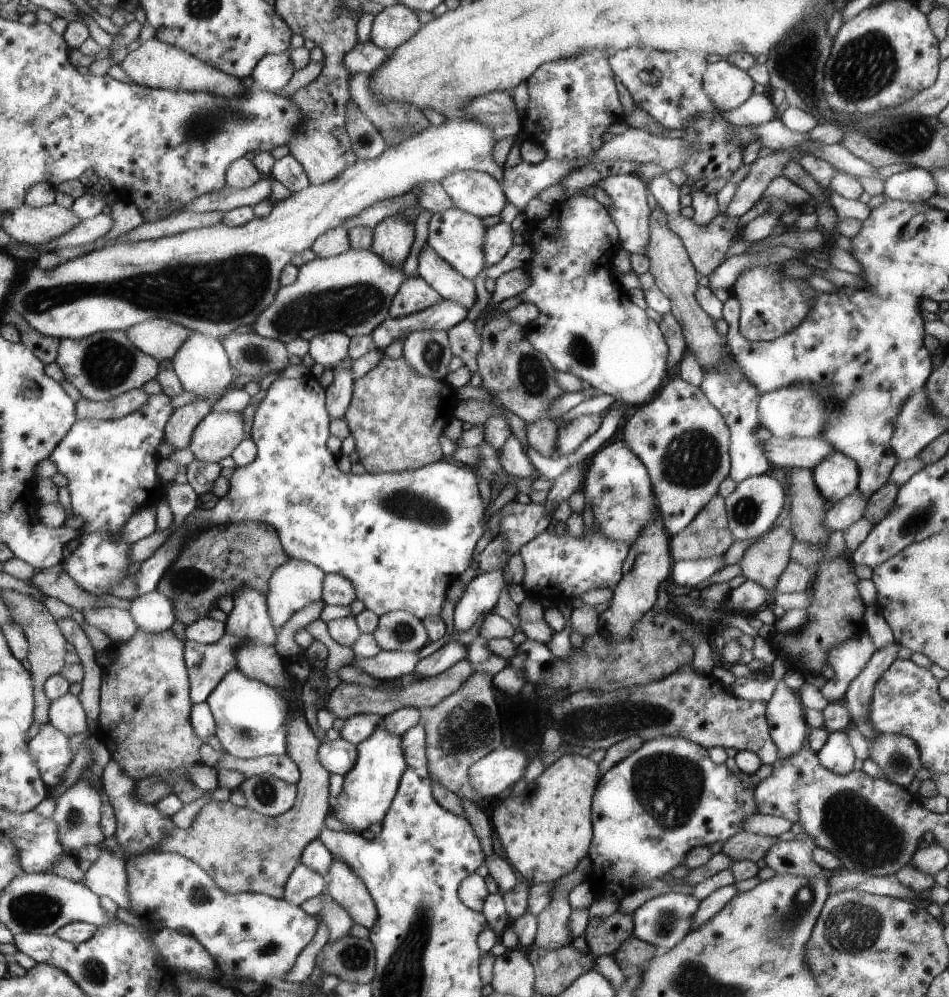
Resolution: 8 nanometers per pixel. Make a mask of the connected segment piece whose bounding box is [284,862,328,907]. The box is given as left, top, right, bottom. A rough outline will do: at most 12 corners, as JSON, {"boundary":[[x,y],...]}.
{"boundary":[[301,862],[284,900],[301,907],[326,891],[328,880]]}

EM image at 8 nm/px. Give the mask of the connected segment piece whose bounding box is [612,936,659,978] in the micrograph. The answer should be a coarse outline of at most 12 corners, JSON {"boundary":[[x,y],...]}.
{"boundary":[[632,936],[612,955],[623,977],[642,973],[658,954]]}

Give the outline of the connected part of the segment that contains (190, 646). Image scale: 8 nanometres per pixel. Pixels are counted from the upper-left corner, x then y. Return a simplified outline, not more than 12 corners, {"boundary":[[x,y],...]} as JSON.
{"boundary":[[233,594],[215,644],[188,641],[193,704],[239,669],[239,650],[277,644],[268,595]]}

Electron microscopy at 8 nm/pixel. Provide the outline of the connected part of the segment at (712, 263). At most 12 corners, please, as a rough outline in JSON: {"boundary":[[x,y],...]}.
{"boundary":[[675,213],[667,228],[681,240],[696,274],[726,260],[741,230],[719,213],[707,226]]}

